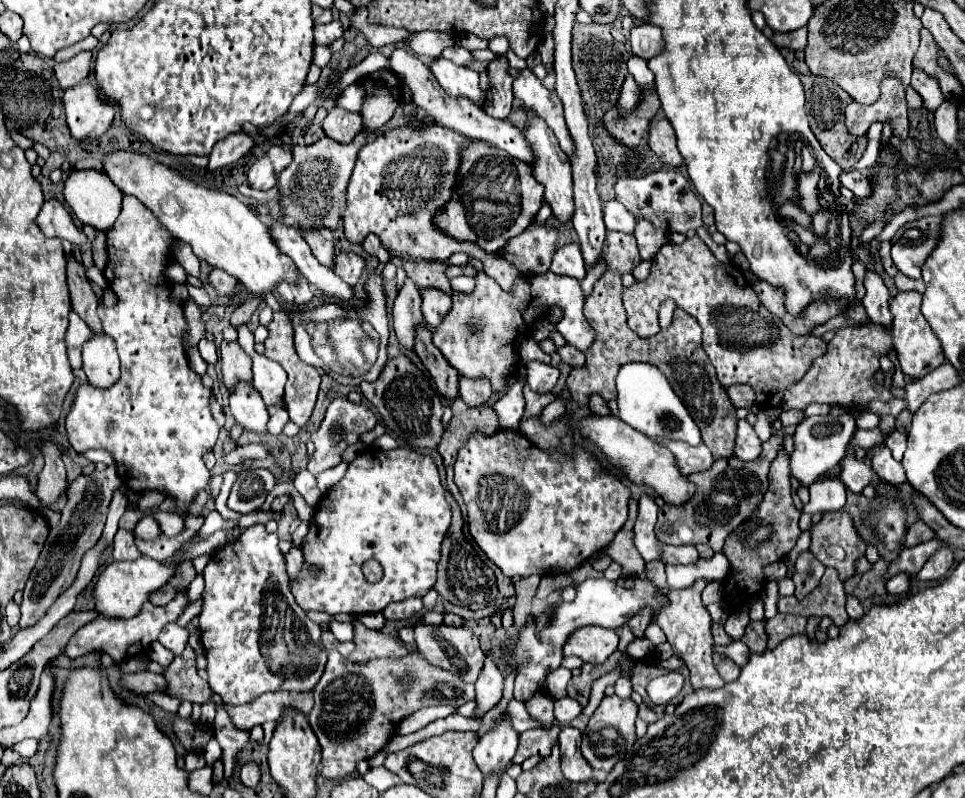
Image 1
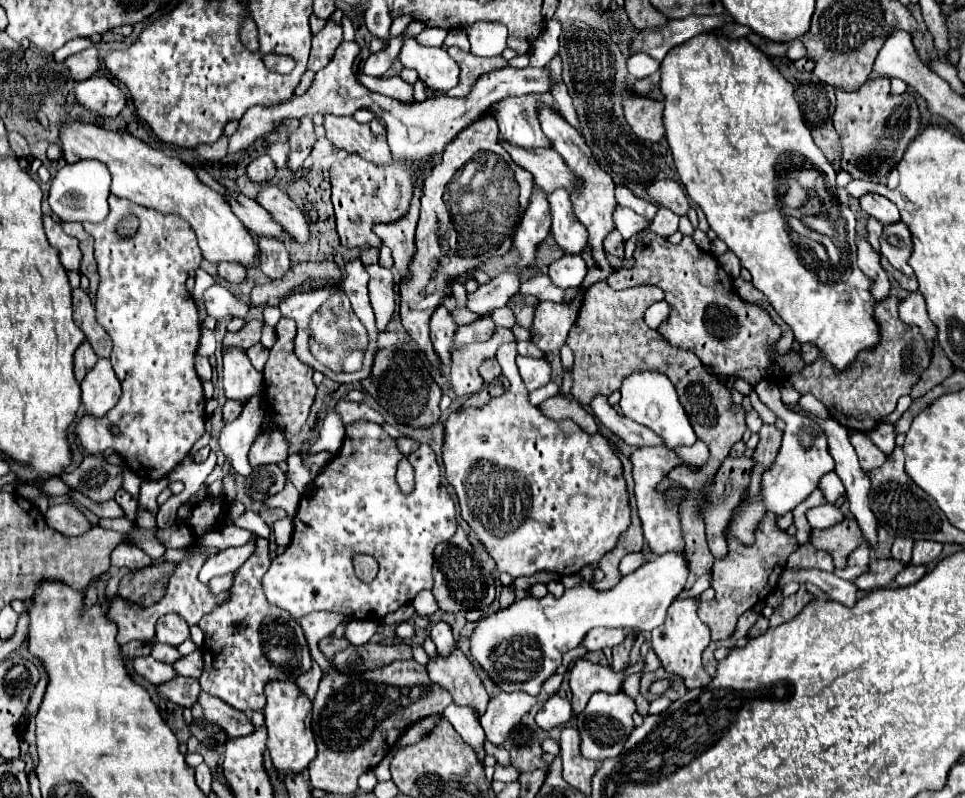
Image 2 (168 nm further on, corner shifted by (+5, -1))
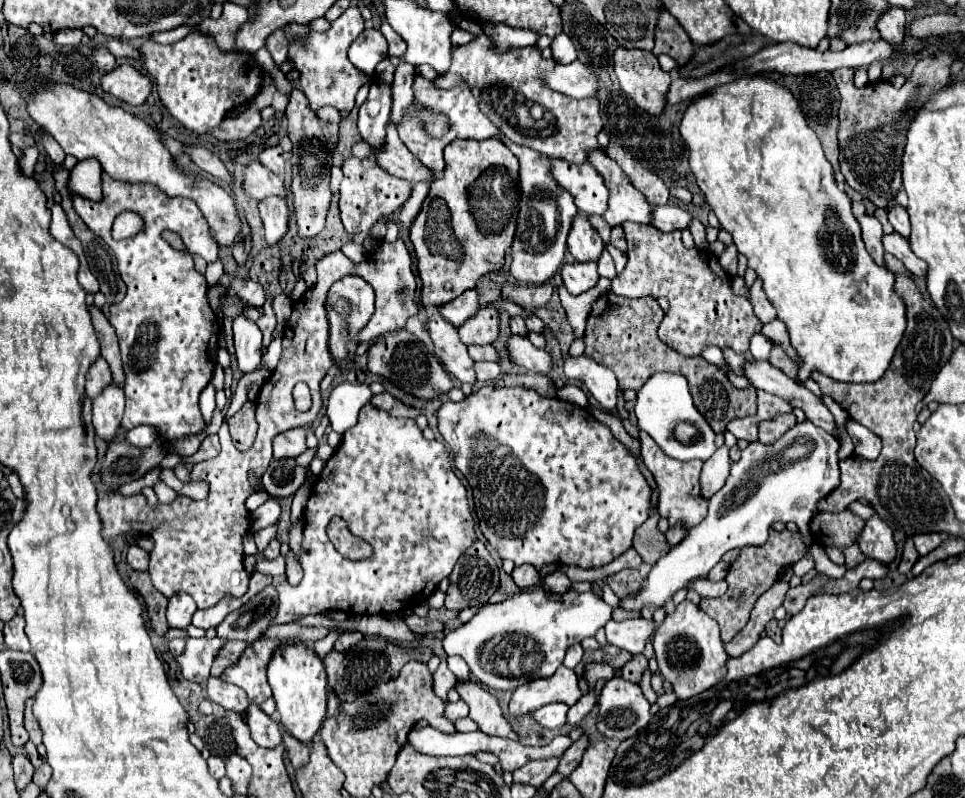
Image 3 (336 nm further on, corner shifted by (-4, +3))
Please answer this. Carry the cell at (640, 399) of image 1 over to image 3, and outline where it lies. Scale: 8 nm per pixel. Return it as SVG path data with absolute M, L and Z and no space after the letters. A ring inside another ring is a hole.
M657 372L653 374L645 386L637 392L637 402L635 402L635 414L637 414L637 424L641 430L645 430L661 448L663 452L667 452L671 458L677 458L677 460L707 460L713 456L715 452L715 446L713 446L713 430L707 426L707 428L697 428L699 432L703 432L703 440L697 440L697 442L691 442L687 446L683 446L675 436L673 436L673 430L679 422L701 422L699 416L689 416L687 414L687 408L685 406L693 406L693 404L679 404L679 396L691 396L689 394L689 388L687 388L687 380L681 376L681 374L673 374L673 372ZM683 406L683 408L681 408ZM697 418L697 420L693 420Z

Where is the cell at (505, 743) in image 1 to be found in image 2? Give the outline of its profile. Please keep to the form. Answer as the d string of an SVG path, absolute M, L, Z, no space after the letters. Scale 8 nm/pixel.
M560 674L550 676L542 684L542 692L538 696L528 696L524 692L514 694L500 692L498 696L494 696L480 718L480 724L486 732L486 740L492 742L494 746L504 746L510 732L520 724L520 718L532 708L532 704L554 696L554 692L560 688L560 682L562 682Z

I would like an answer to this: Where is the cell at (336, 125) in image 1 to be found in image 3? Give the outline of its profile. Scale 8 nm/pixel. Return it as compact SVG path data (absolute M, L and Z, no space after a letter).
M387 124L387 144L381 152L375 152L375 156L379 166L397 178L403 178L409 182L433 180L433 170L423 166L421 160L407 150L407 146L397 136L397 130L393 124Z

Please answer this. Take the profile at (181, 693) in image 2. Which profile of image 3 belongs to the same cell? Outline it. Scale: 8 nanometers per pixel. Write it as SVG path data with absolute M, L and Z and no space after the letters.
M209 678L207 692L209 692L209 700L221 704L225 710L243 714L249 706L249 698L243 694L243 690L239 690L239 686L231 686L223 682L221 678Z

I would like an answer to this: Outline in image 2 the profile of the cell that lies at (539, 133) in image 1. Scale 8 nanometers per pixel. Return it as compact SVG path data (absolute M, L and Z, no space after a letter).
M564 188L554 190L548 194L548 206L552 214L552 236L558 242L558 246L566 254L580 254L586 246L586 228L580 226L578 218L572 212L568 192Z

